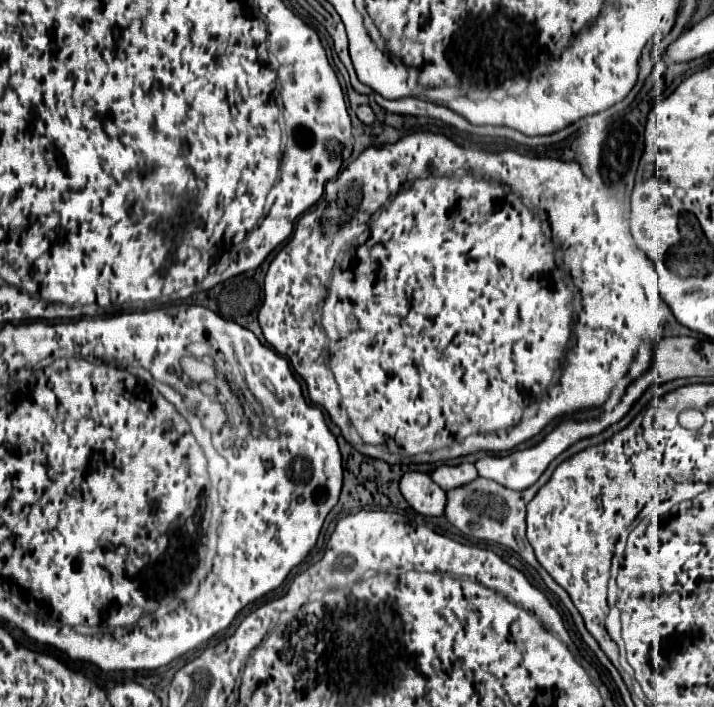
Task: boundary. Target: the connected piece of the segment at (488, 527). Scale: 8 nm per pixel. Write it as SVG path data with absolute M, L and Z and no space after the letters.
M608 427L608 429L602 431L600 435L594 435L594 437L590 437L590 439L584 439L584 441L572 445L568 451L564 451L558 459L554 459L554 461L550 463L550 467L542 473L542 477L540 477L532 487L528 487L528 489L524 489L524 491L512 491L512 489L506 489L506 487L502 487L502 485L498 485L498 483L494 483L494 481L490 481L490 479L478 477L478 481L472 481L470 485L464 485L462 489L454 489L454 491L448 493L448 505L446 505L446 513L444 513L444 515L446 515L446 519L448 519L454 527L458 527L464 535L476 537L476 539L484 539L484 541L494 541L494 543L500 543L500 545L510 547L510 549L516 551L526 563L530 563L530 565L542 575L542 579L550 579L548 573L546 573L542 567L538 567L536 557L534 557L534 551L532 551L530 543L526 541L526 521L524 521L524 519L526 519L526 505L528 505L530 499L538 493L538 489L544 485L544 481L550 479L552 471L554 471L564 459L572 457L574 453L578 453L578 451L582 451L582 449L586 449L586 447L604 443L604 441L608 441L612 435L614 435L614 429Z

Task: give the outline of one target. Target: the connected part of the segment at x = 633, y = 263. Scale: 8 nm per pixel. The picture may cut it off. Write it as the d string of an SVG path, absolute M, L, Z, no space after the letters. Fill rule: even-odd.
M414 133L406 135L396 143L386 143L380 147L368 147L364 149L358 159L346 165L346 169L332 181L326 183L326 193L322 199L306 211L296 227L292 239L274 255L266 277L264 277L264 301L258 311L258 323L262 327L266 343L282 357L286 357L292 365L292 369L306 381L308 385L308 397L314 405L320 405L328 411L330 419L342 429L344 439L362 455L370 459L384 459L386 463L402 463L406 459L414 459L422 455L430 457L430 463L436 461L446 461L454 457L464 457L470 453L478 451L510 451L512 447L536 437L550 421L562 417L562 415L572 415L578 411L602 407L606 399L610 397L614 385L622 381L630 367L632 371L642 369L642 361L638 357L638 349L646 353L646 339L652 341L650 345L650 359L654 357L654 345L660 339L658 327L650 319L650 309L646 301L644 287L638 279L640 275L640 263L644 263L644 253L634 245L634 239L630 231L631 196L630 201L619 201L612 195L606 195L600 191L580 169L576 161L560 161L560 159L542 157L531 154L521 154L515 149L507 149L502 152L490 152L477 148L462 147L446 135L436 135L436 133ZM458 181L474 181L474 193L466 199L460 197L456 183ZM522 197L528 199L536 209L554 209L554 221L550 219L550 229L554 233L554 239L548 239L542 233L542 221L538 219L538 213L532 211L522 203ZM378 213L378 219L372 223L372 217ZM372 223L372 233L364 243L358 243L358 237L368 231L368 225ZM564 247L564 261L568 267L568 275L574 283L574 287L580 291L582 297L578 297L578 304L573 304L574 293L568 289L568 283L564 281L564 275L556 271L556 261L554 261L554 251ZM346 253L350 267L336 269L338 273L334 275L334 265L338 257ZM318 305L322 305L322 325L318 325ZM575 308L574 333L576 333L576 345L568 352L568 343L572 337L572 311ZM322 329L328 337L328 351L330 351L330 361L326 369L326 337L322 337ZM560 367L560 376L557 383L551 386L554 373ZM338 389L342 397L342 407L348 413L350 425L358 431L360 439L368 445L386 445L386 449L366 449L366 445L358 445L358 437L354 437L354 429L346 425L346 413L338 413Z

